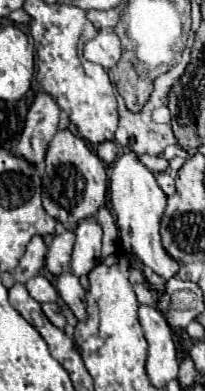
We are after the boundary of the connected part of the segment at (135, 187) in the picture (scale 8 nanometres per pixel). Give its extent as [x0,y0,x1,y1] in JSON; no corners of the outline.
[110,148,178,292]

